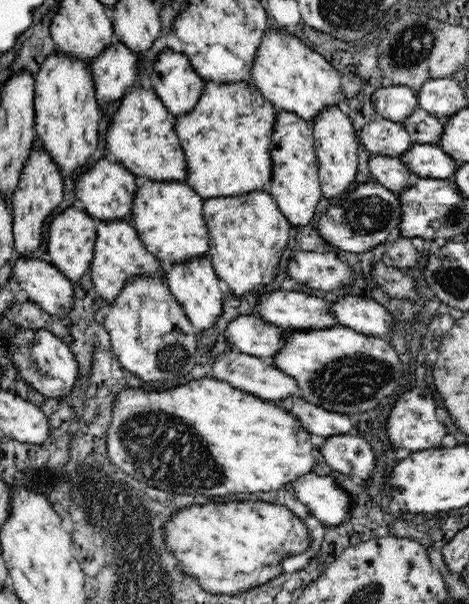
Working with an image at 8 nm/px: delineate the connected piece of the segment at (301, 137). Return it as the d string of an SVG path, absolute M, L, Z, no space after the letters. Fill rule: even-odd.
M278 112L272 135L270 154L274 162L268 192L273 196L279 211L289 223L301 228L313 220L322 195L313 132L311 123L296 117L293 113Z

